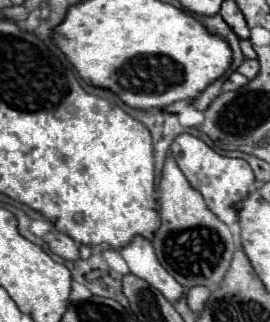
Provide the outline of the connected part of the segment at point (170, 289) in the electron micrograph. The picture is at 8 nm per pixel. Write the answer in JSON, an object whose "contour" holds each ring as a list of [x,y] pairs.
{"contour":[[[134,237],[132,243],[126,245],[120,253],[130,267],[130,273],[144,279],[146,283],[150,283],[170,303],[176,303],[184,295],[182,285],[178,285],[178,281],[174,281],[174,277],[170,277],[170,273],[166,273],[166,269],[162,269],[160,261],[154,253],[154,247],[148,239]]]}

